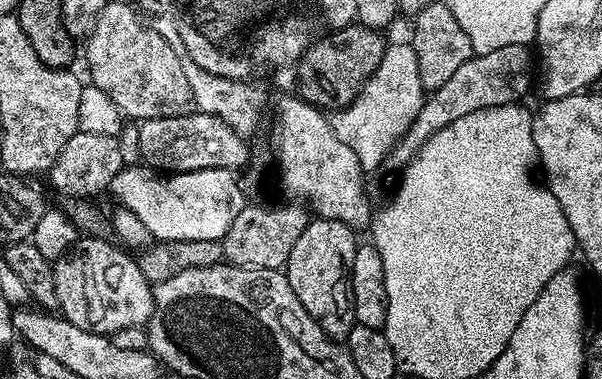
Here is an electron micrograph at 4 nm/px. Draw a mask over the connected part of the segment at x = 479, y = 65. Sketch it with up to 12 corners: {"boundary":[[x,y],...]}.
{"boundary":[[528,45],[462,62],[425,98],[385,166],[401,170],[442,127],[519,102],[536,69]]}

